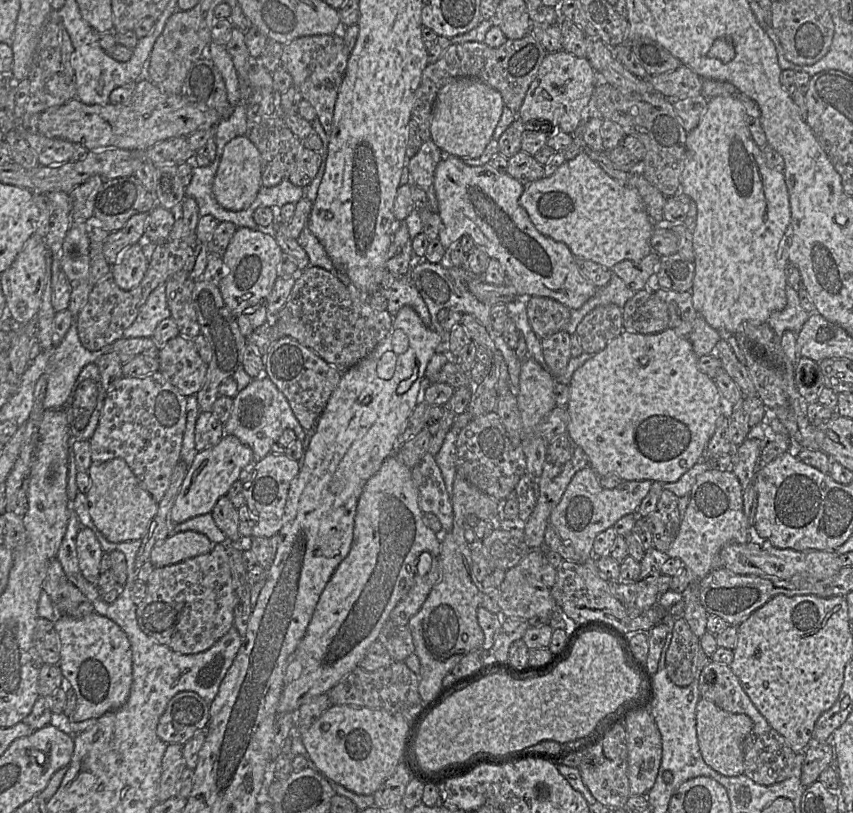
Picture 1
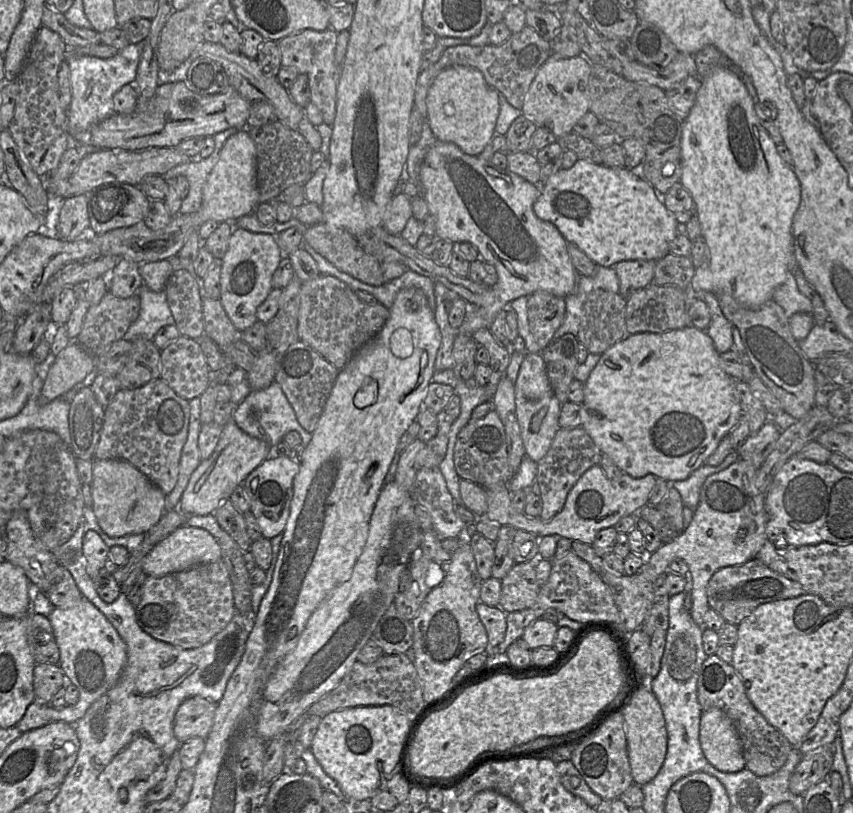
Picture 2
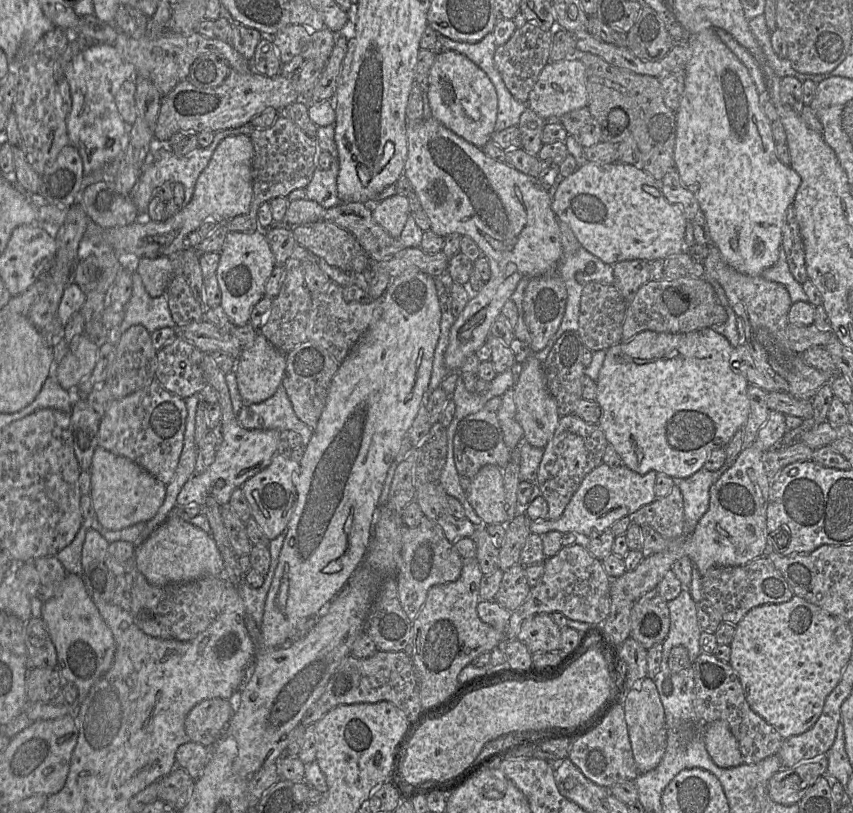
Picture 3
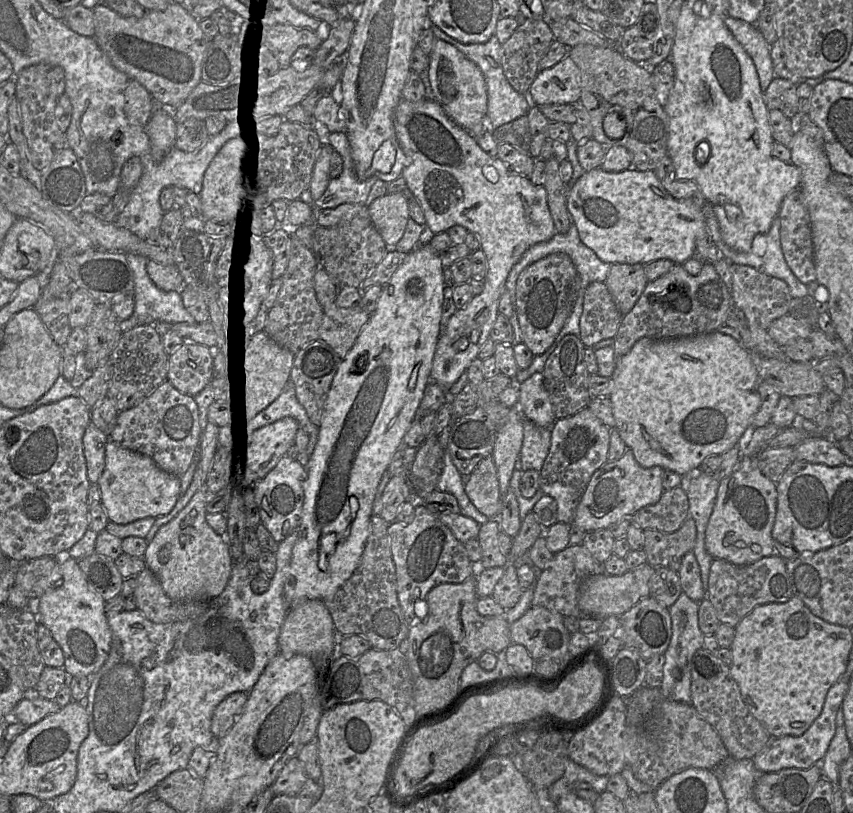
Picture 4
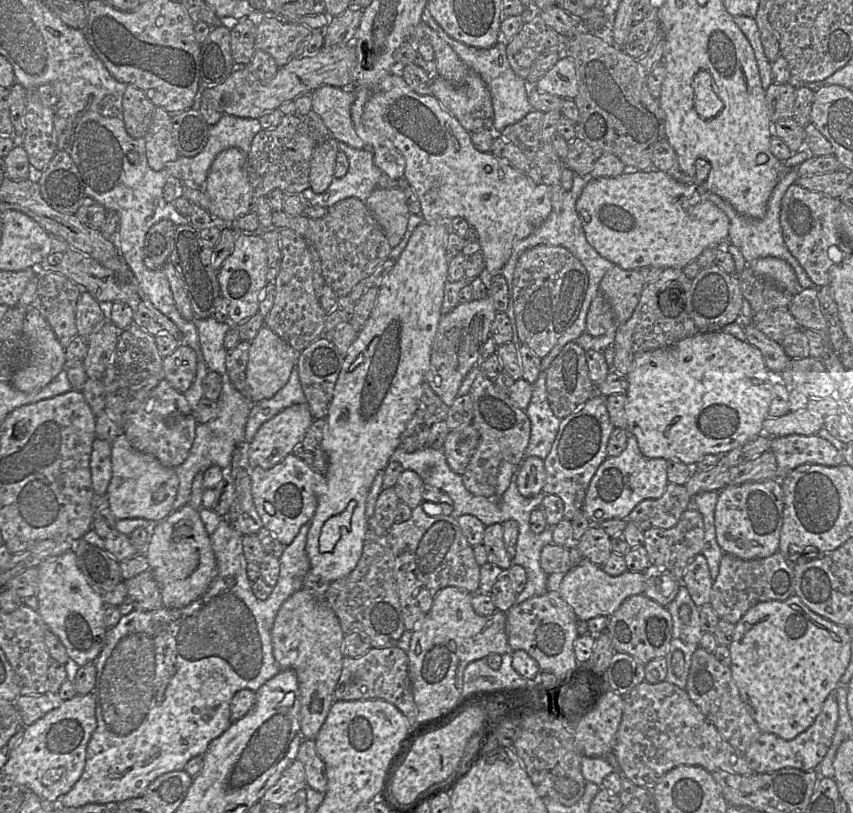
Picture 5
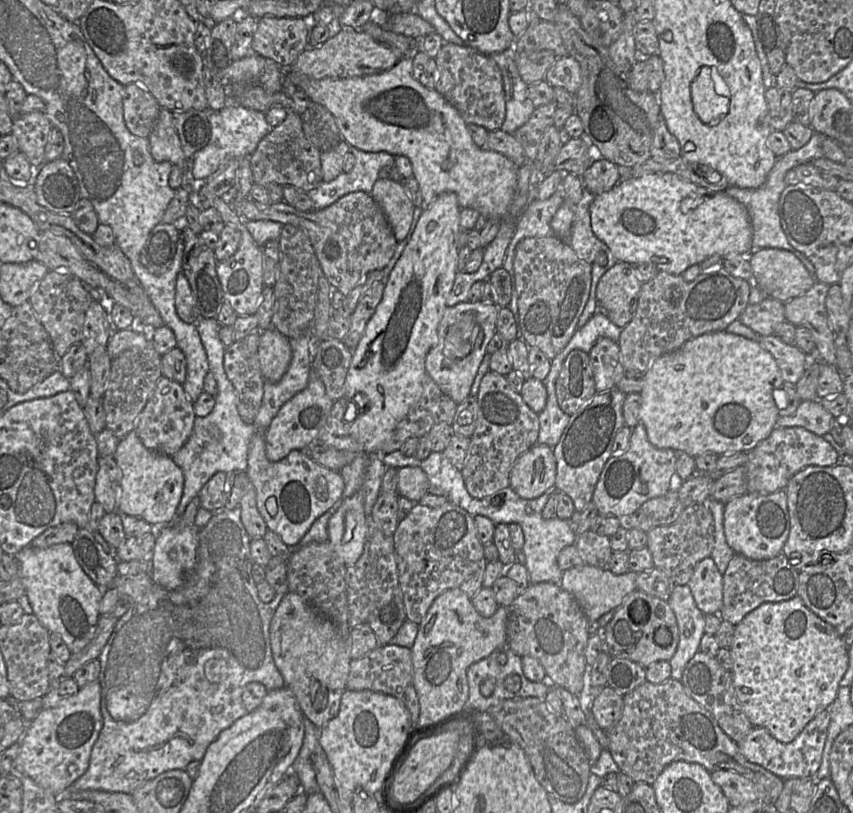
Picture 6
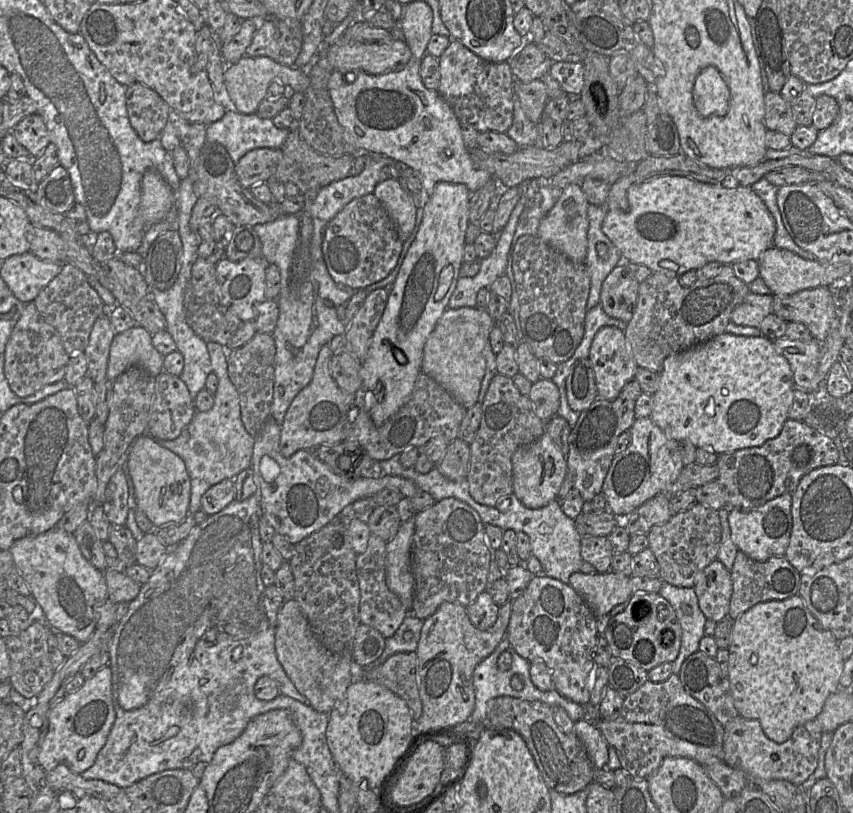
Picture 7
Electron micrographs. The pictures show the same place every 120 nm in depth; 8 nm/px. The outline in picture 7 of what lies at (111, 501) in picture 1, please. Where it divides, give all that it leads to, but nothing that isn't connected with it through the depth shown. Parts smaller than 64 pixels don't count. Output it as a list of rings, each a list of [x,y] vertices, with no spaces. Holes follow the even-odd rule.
[[[149,434],[138,436],[128,450],[126,468],[134,485],[135,508],[144,512],[155,528],[179,525],[190,514],[190,480],[185,464],[156,439]]]

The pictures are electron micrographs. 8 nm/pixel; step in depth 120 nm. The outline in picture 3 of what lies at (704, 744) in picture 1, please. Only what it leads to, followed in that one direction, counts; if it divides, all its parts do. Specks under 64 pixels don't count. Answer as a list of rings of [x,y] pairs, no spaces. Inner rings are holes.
[[[716,720],[703,724],[703,741],[717,766],[732,768],[744,763],[738,742],[727,722]]]

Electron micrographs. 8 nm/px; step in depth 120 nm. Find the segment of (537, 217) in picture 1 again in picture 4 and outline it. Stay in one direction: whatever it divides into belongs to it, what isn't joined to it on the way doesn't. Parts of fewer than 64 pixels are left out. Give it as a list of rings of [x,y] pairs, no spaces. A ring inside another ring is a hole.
[[[596,168],[585,172],[567,196],[567,209],[576,225],[581,241],[605,263],[640,264],[668,259],[683,264],[695,256],[697,240],[705,233],[706,222],[701,207],[692,200],[677,200],[663,187],[655,171],[630,168],[608,172]]]

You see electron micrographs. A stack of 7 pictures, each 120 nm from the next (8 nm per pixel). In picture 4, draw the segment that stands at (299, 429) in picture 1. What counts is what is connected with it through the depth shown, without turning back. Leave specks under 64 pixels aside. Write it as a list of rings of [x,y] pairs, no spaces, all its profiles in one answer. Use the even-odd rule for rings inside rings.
[[[290,379],[274,401],[253,411],[246,417],[243,431],[250,431],[260,424],[272,423],[284,417],[296,419],[300,429],[307,432],[309,443],[305,452],[311,455],[317,443],[319,426],[314,425],[309,419],[305,408],[296,397],[295,385]]]

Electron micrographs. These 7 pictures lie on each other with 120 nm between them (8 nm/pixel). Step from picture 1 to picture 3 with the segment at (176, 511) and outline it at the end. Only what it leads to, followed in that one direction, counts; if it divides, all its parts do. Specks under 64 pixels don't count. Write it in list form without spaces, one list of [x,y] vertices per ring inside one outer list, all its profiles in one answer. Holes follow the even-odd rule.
[[[210,354],[203,355],[205,379],[218,394],[218,403],[222,410],[220,425],[220,445],[216,451],[215,459],[202,474],[194,474],[183,486],[177,497],[177,507],[201,505],[208,497],[213,497],[220,506],[229,504],[233,490],[243,486],[252,476],[265,469],[277,454],[280,439],[284,437],[276,429],[246,429],[240,425],[233,411],[230,393],[225,381],[225,375],[218,368]]]

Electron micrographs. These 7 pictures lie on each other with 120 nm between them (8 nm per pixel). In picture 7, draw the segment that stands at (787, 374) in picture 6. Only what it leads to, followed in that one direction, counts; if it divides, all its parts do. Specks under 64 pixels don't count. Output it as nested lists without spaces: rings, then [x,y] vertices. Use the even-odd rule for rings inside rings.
[[[782,337],[774,340],[773,343],[789,362],[795,387],[806,393],[816,391],[820,387],[817,375],[819,342],[815,339],[800,341]]]

